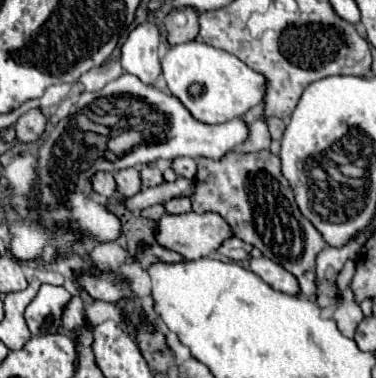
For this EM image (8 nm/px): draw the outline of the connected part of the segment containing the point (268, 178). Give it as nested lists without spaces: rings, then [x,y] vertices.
[[[269,150],[253,154],[231,152],[213,162],[197,158],[195,194],[191,196],[193,212],[215,212],[229,224],[233,236],[261,250],[261,254],[295,276],[315,268],[317,254],[325,248],[323,236],[299,212],[293,190],[281,174],[281,160]]]

